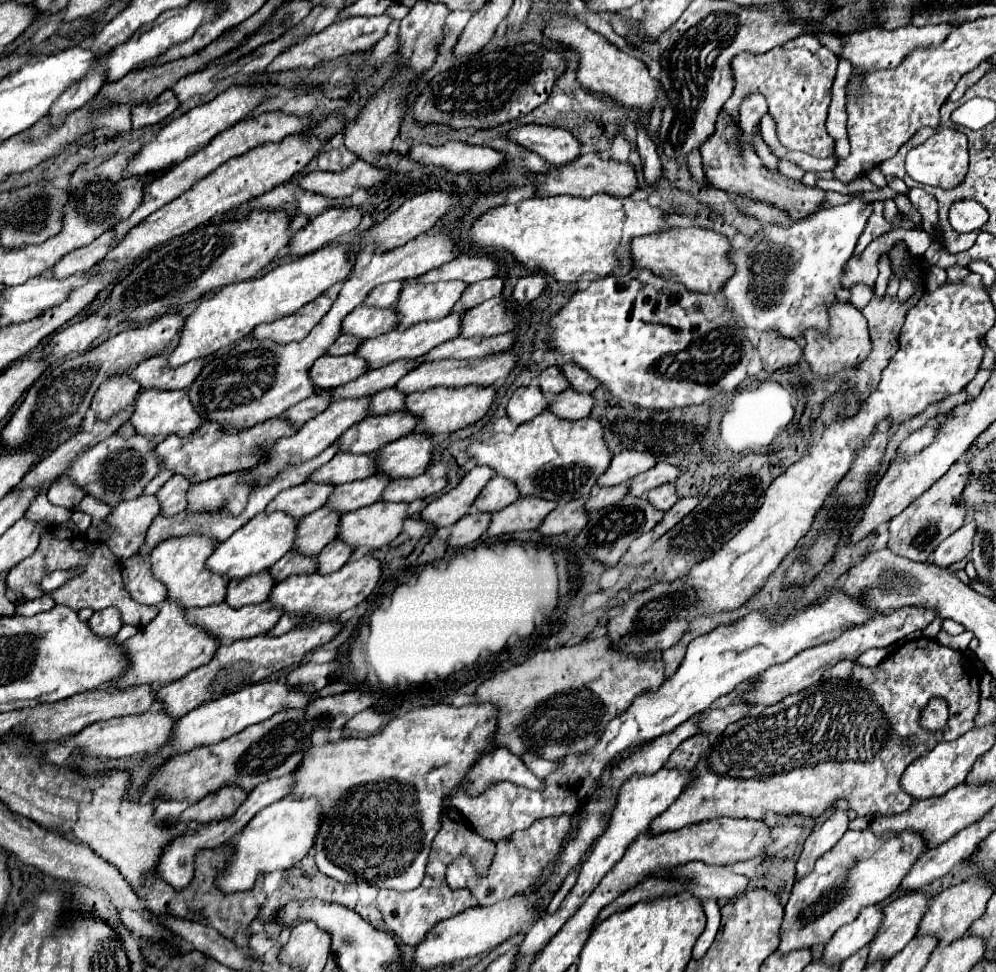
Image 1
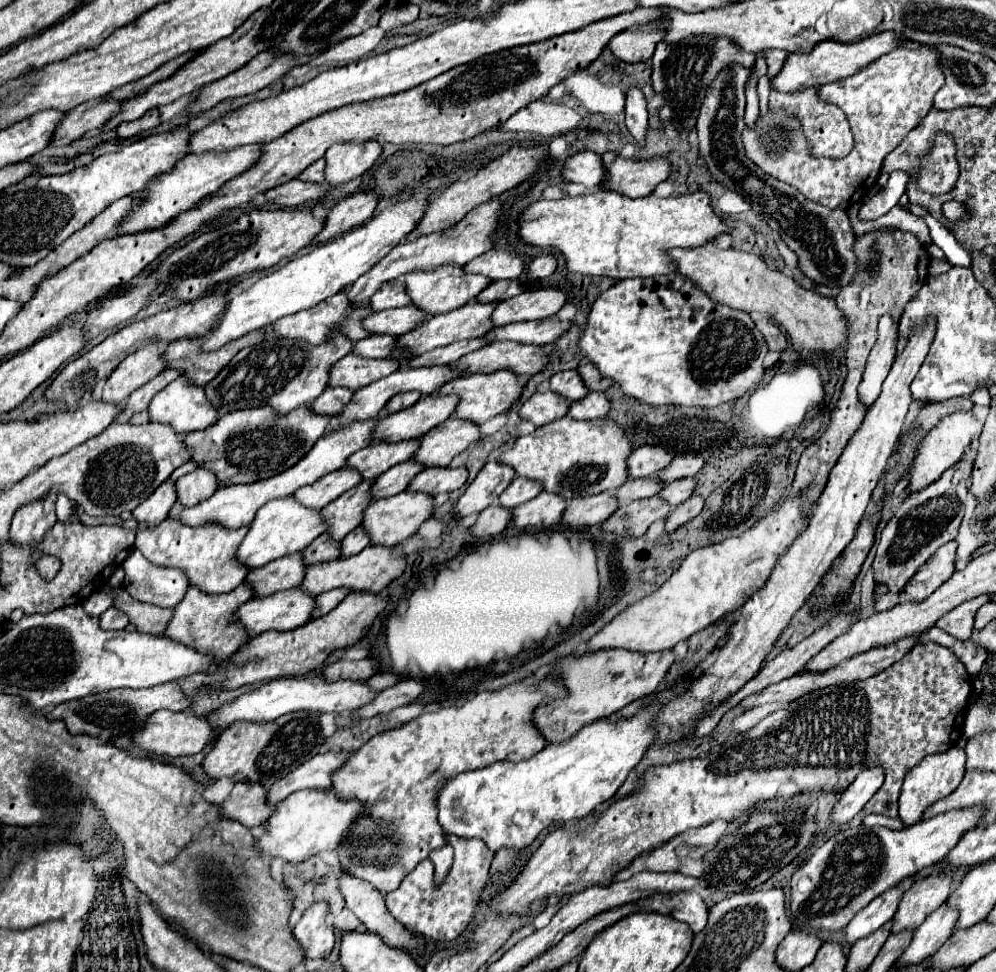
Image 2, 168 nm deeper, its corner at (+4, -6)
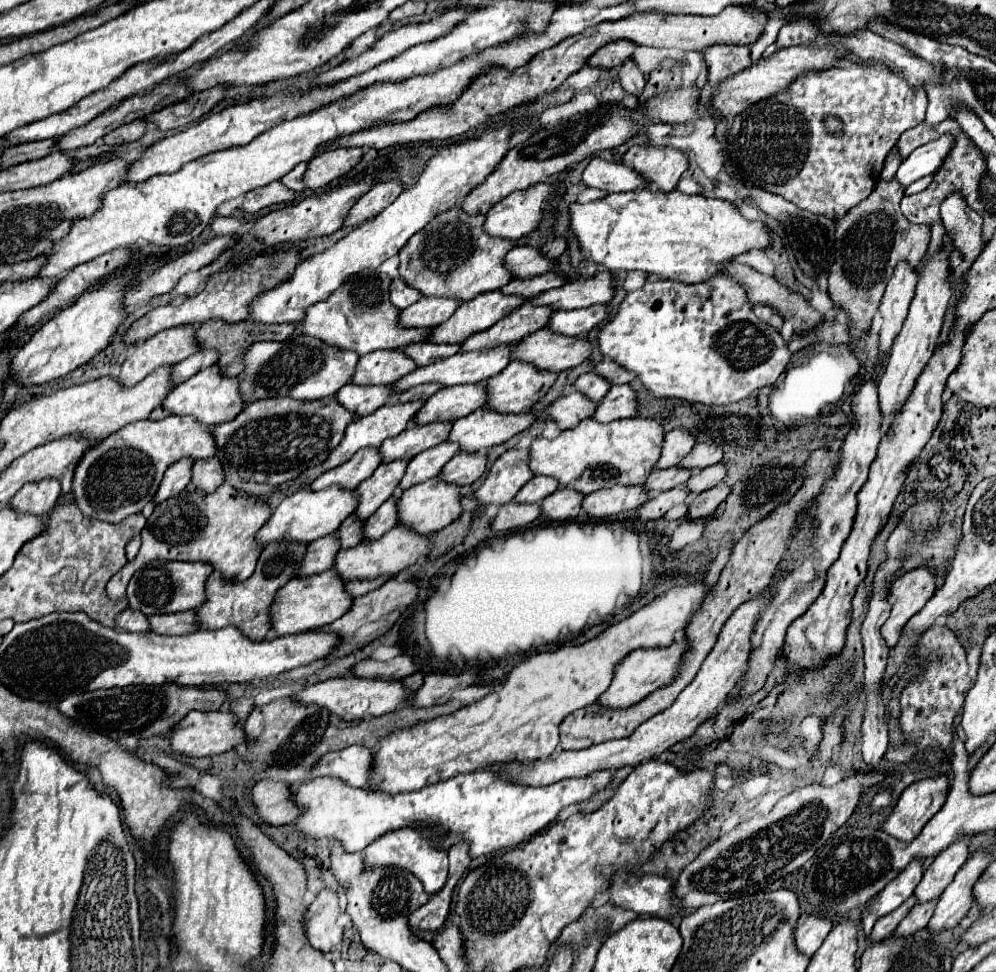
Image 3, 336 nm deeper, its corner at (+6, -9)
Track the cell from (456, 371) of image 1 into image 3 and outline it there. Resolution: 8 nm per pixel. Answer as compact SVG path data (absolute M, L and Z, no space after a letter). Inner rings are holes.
M542 328L514 346L512 358L530 362L538 368L562 372L582 364L592 354L592 344L580 336L562 336Z

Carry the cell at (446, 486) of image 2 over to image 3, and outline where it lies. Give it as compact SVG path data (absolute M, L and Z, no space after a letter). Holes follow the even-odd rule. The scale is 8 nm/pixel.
M458 452L440 472L438 478L454 482L458 486L474 484L486 470L488 456L486 452Z

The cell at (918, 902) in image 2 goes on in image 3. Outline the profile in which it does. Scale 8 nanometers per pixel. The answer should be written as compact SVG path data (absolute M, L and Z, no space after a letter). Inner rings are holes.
M960 834L960 838L956 838L946 850L942 850L934 858L934 862L926 868L922 882L914 890L918 902L928 902L942 894L942 890L952 882L954 874L966 862L966 858L970 854L968 846L970 846L970 836Z

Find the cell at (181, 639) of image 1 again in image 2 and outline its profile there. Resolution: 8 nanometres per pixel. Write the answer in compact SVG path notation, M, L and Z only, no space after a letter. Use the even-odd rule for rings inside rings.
M240 585L230 593L224 595L206 595L196 587L188 587L184 599L174 607L174 615L170 623L166 625L162 637L182 643L186 647L192 647L196 651L204 651L204 655L212 655L214 659L228 659L232 653L236 653L246 641L248 635L240 627L240 623L232 617L232 613L250 599L252 595L248 593L248 587Z

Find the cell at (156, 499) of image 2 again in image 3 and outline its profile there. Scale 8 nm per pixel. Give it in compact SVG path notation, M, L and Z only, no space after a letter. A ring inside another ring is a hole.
M188 456L188 458L182 458L182 460L174 462L166 470L166 474L164 474L162 482L160 482L158 494L156 494L156 504L162 502L162 500L166 500L166 498L170 498L170 496L174 496L174 494L178 494L178 492L182 492L186 488L186 484L192 478L192 464L194 462L196 460Z

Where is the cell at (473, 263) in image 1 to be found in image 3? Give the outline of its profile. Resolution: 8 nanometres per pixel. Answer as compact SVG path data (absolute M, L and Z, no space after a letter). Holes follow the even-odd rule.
M516 246L506 254L506 268L514 272L516 278L530 278L538 274L546 274L556 266L556 260L546 258L538 248L532 246Z

